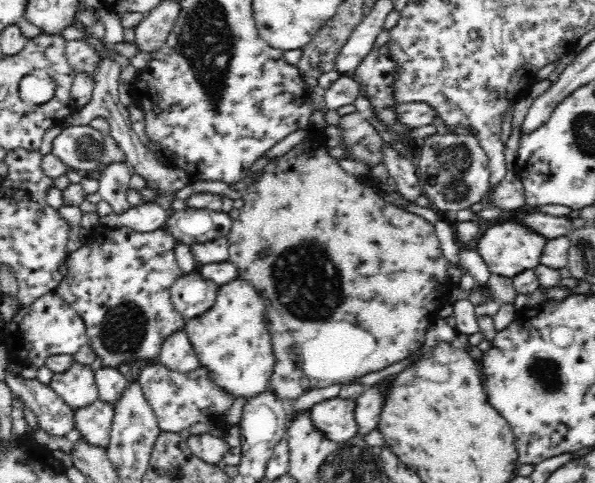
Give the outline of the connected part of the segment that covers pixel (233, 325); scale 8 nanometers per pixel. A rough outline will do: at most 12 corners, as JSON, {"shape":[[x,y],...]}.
{"shape":[[244,280],[184,332],[232,400],[268,390],[265,299]]}

